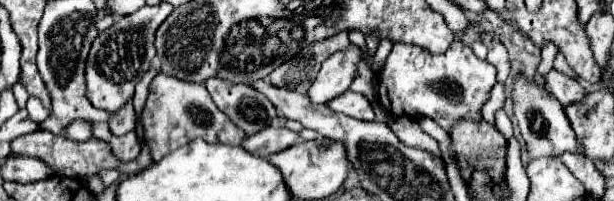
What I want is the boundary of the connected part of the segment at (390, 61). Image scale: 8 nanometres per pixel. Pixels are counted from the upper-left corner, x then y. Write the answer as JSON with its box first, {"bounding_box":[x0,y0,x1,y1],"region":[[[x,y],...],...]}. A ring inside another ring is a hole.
{"bounding_box":[377,40,495,130],"region":[[[453,40],[449,50],[445,54],[439,54],[439,56],[437,54],[427,54],[427,50],[423,50],[421,46],[411,46],[411,44],[405,44],[405,42],[397,42],[377,75],[379,88],[383,90],[383,86],[385,87],[385,93],[379,91],[379,95],[387,96],[385,108],[393,116],[407,116],[407,118],[429,116],[445,130],[451,130],[451,126],[461,116],[479,120],[481,118],[481,112],[479,112],[481,104],[487,100],[487,94],[495,84],[495,68],[489,62],[479,60],[473,54],[473,50],[469,46],[463,46],[459,40]]]}

